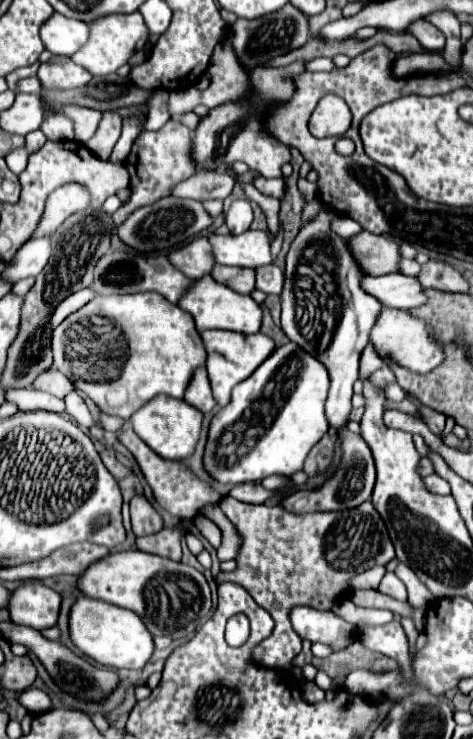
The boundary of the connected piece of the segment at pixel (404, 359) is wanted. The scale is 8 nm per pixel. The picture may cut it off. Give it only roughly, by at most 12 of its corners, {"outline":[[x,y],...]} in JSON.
{"outline":[[382,308],[370,344],[416,374],[446,358],[428,322]]}

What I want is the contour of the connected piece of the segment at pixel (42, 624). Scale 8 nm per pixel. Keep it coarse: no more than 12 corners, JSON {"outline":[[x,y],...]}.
{"outline":[[40,582],[12,592],[8,612],[36,630],[58,622],[60,594]]}

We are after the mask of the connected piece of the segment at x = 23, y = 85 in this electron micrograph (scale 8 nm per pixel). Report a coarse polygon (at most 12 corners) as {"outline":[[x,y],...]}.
{"outline":[[36,76],[22,78],[18,92],[40,92],[40,80]]}

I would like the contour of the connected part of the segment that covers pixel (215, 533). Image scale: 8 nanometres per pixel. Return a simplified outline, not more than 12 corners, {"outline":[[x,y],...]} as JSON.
{"outline":[[198,516],[194,526],[214,548],[220,546],[220,528]]}

